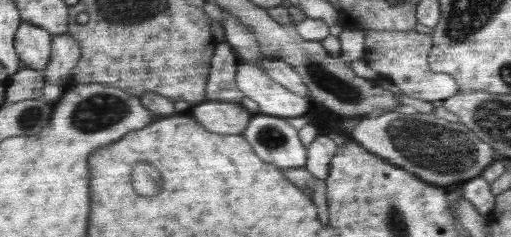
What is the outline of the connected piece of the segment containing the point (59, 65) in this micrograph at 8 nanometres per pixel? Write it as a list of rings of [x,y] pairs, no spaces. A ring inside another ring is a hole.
[[[68,34],[52,36],[51,56],[44,69],[47,84],[70,84],[71,70],[80,56],[80,47]]]

